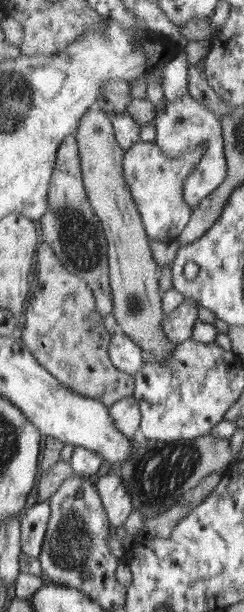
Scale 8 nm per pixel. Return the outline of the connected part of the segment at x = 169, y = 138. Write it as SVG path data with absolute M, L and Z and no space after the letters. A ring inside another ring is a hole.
M187 94L157 109L154 120L156 133L153 135L153 140L160 146L162 153L168 157L179 157L179 155L189 153L197 145L205 145L201 158L183 181L182 199L193 210L224 181L227 174L225 143L220 119L212 115L210 109Z

